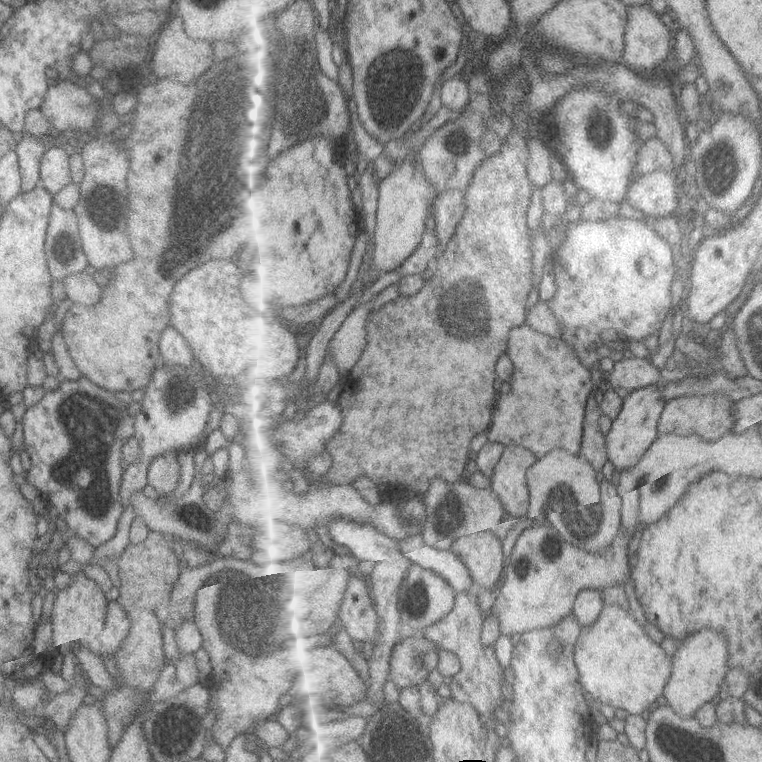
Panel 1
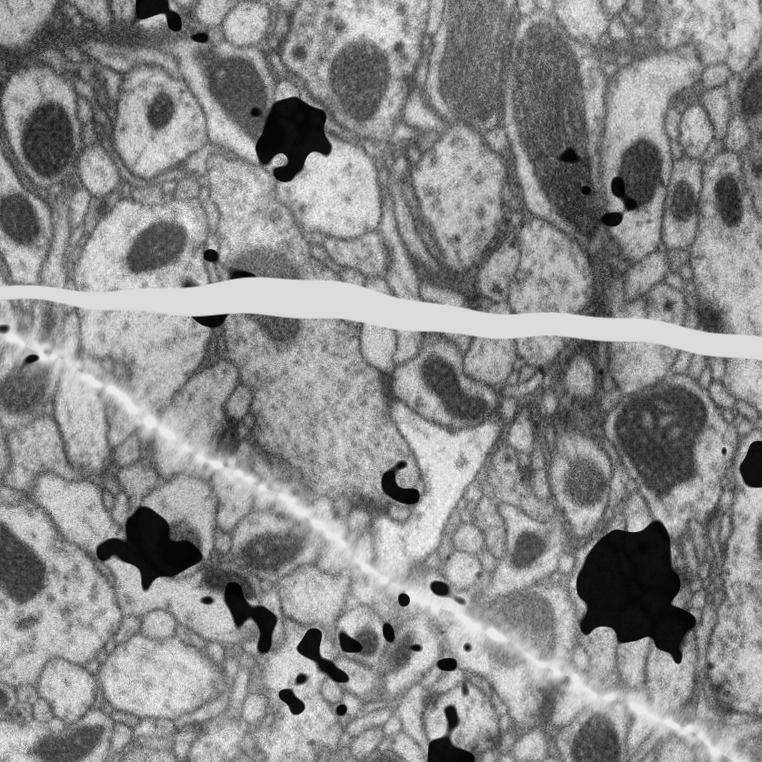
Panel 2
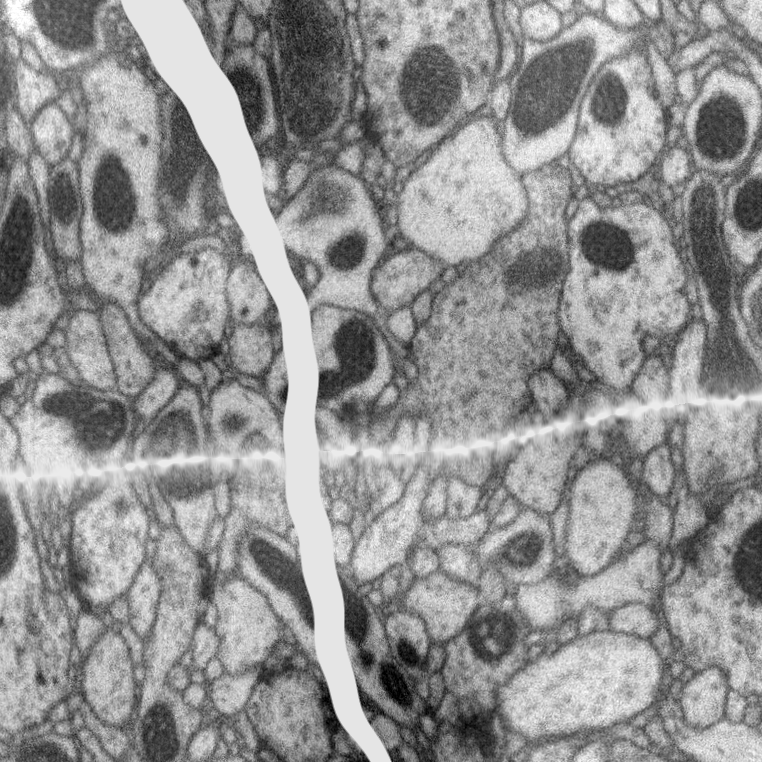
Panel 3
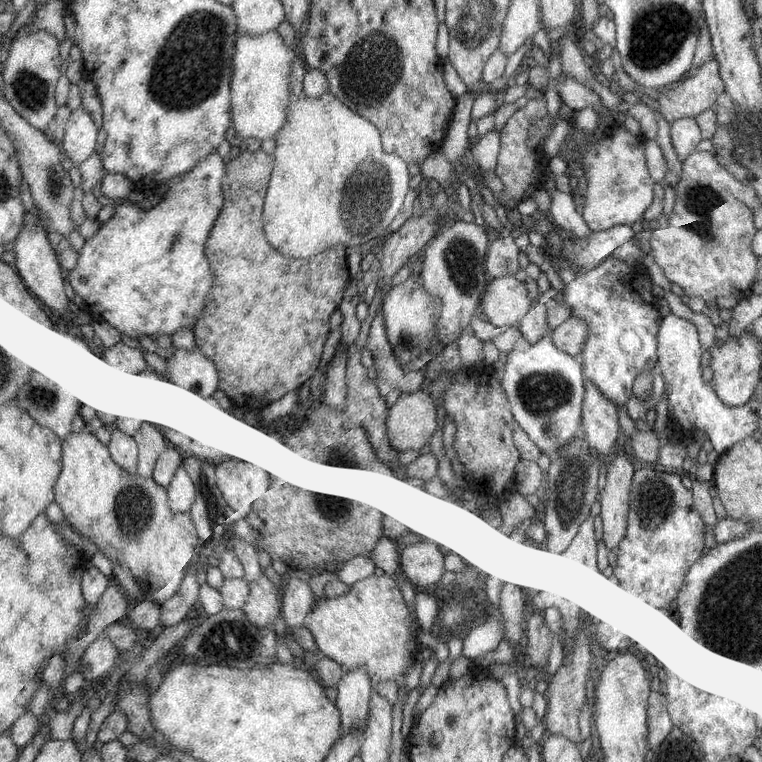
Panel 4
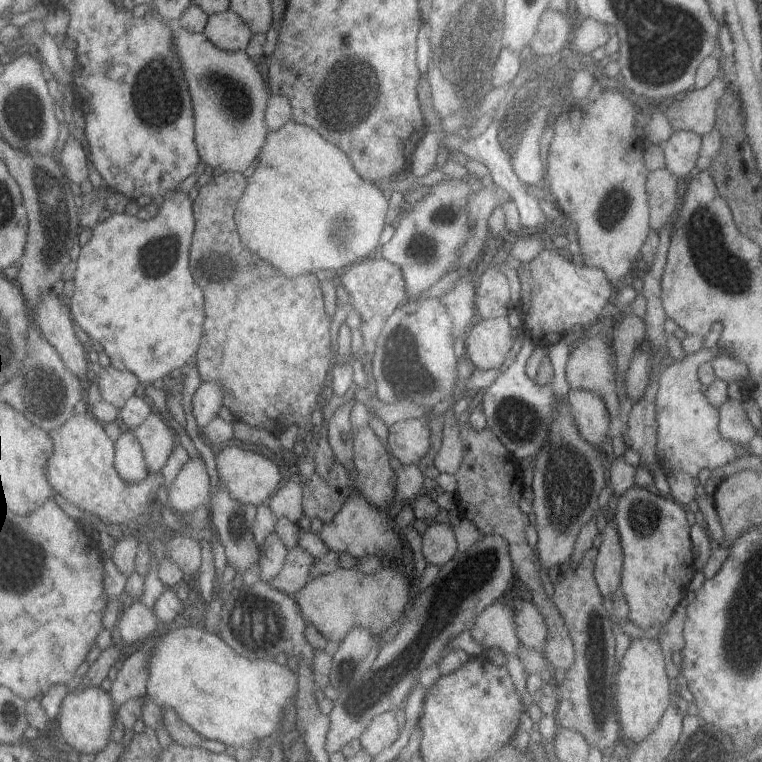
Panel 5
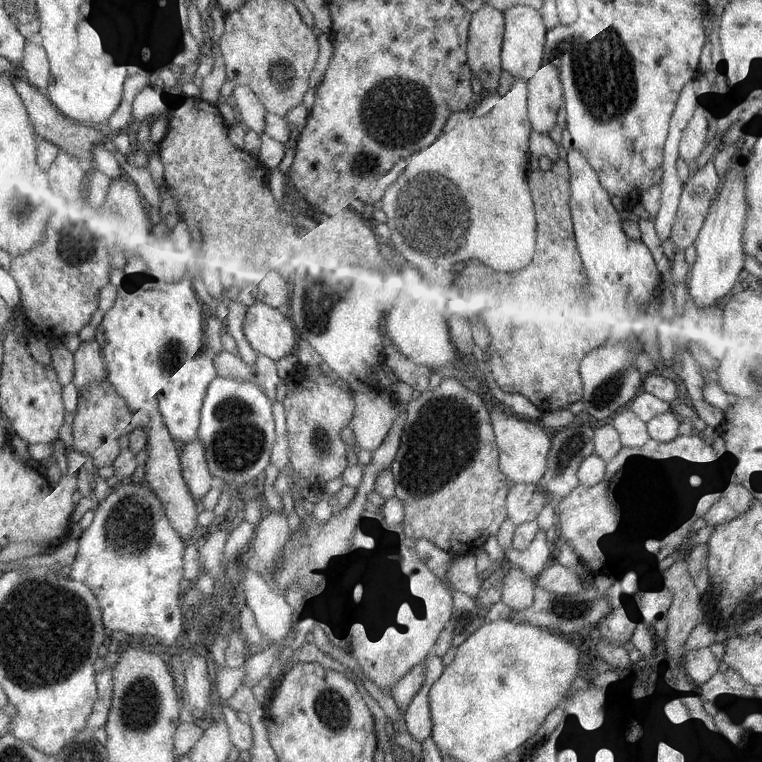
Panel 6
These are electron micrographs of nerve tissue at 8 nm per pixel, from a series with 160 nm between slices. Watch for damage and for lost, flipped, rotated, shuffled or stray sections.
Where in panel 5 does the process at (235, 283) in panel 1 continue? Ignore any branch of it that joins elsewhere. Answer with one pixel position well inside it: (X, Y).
(554, 295)

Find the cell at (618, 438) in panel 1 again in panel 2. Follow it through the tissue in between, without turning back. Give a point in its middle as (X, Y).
(85, 429)

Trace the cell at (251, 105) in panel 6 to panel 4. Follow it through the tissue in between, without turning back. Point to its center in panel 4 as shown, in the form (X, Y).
(521, 19)

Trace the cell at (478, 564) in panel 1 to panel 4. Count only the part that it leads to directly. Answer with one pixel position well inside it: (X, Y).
(370, 630)

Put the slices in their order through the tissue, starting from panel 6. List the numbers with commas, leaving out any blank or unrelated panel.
6, 4, 5, 3, 2, 1

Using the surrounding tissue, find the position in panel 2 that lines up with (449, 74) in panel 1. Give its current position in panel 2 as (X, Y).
(290, 78)

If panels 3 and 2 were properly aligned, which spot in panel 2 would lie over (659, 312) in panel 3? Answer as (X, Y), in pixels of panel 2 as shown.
(107, 337)

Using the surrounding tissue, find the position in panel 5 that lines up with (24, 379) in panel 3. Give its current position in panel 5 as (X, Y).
(709, 367)

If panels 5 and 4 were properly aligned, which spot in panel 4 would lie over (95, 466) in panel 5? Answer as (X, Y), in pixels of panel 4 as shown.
(92, 470)

